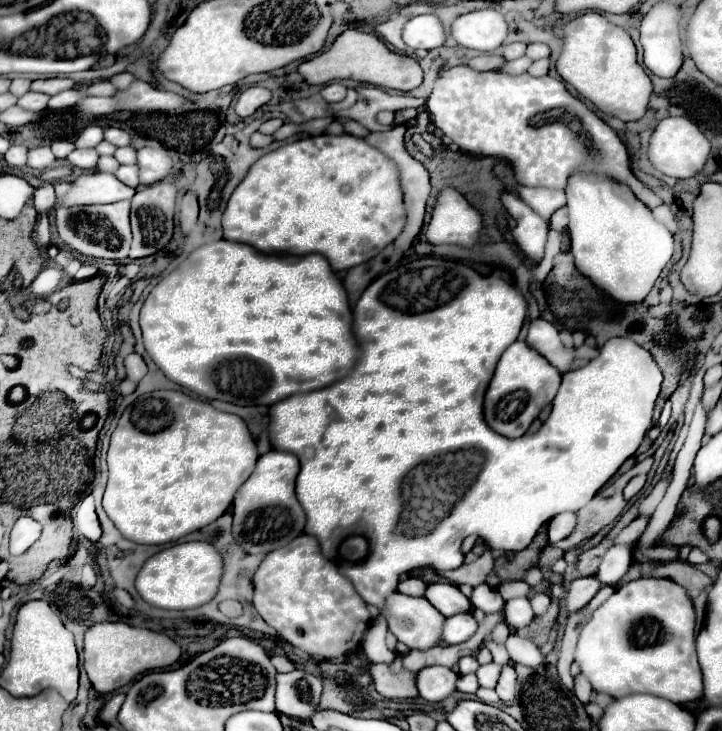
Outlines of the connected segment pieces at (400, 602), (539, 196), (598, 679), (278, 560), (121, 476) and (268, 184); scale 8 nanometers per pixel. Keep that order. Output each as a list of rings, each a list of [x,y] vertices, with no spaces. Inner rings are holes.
[[[394,592],[386,600],[384,616],[390,632],[410,650],[428,650],[442,642],[446,618],[426,600]]]
[[[530,188],[530,194],[520,196],[528,206],[534,208],[534,212],[540,212],[540,216],[548,222],[550,216],[566,204],[562,190],[552,188]]]
[[[638,578],[632,580],[628,584],[624,584],[622,588],[618,588],[592,616],[592,620],[582,628],[580,632],[580,640],[578,640],[578,648],[576,648],[576,662],[580,664],[582,674],[586,674],[592,682],[592,688],[596,692],[606,692],[614,698],[632,694],[632,692],[648,692],[654,696],[664,696],[676,704],[684,704],[684,702],[692,702],[692,700],[700,700],[702,698],[702,672],[700,672],[700,664],[698,664],[698,656],[696,656],[696,638],[694,638],[694,626],[696,626],[696,612],[694,612],[694,604],[688,596],[688,592],[676,584],[674,580],[668,578]]]
[[[302,534],[296,540],[288,542],[284,548],[272,550],[256,570],[252,582],[254,582],[254,608],[264,618],[264,622],[270,624],[292,646],[318,658],[336,658],[358,650],[364,630],[368,628],[370,622],[370,614],[362,614],[368,612],[366,602],[356,594],[350,580],[336,570],[336,564],[322,556],[316,538]]]
[[[158,390],[140,396],[132,406],[128,406],[122,418],[118,420],[116,430],[112,432],[108,448],[110,478],[102,506],[124,538],[138,544],[168,544],[218,520],[232,504],[236,490],[252,474],[256,460],[258,460],[256,442],[252,440],[250,430],[240,416],[220,412],[212,408],[208,402],[196,402],[184,392]],[[146,398],[160,398],[168,402],[170,424],[160,432],[140,430],[134,424],[136,404]]]
[[[320,134],[320,136],[308,136],[302,140],[296,140],[292,144],[280,146],[274,152],[264,154],[246,174],[246,178],[240,182],[240,186],[234,190],[234,194],[228,200],[228,206],[224,210],[222,216],[222,226],[224,226],[224,238],[232,240],[232,242],[242,242],[242,244],[250,244],[260,252],[274,252],[274,250],[288,250],[294,252],[298,250],[298,254],[310,254],[310,252],[318,252],[322,256],[328,258],[332,270],[344,270],[344,268],[352,268],[356,264],[362,264],[366,260],[370,260],[372,256],[376,256],[384,246],[388,246],[390,242],[394,242],[398,238],[398,234],[404,228],[404,202],[402,202],[402,192],[400,192],[400,182],[396,176],[396,166],[380,152],[376,152],[372,146],[364,144],[362,138],[350,136],[350,134],[340,134],[340,136],[330,136],[330,134]]]

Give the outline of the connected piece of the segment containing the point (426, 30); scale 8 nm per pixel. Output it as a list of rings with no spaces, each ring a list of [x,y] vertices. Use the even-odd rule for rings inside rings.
[[[422,14],[422,16],[414,16],[412,20],[406,22],[402,38],[410,48],[432,50],[446,42],[446,32],[444,32],[444,26],[438,16]]]

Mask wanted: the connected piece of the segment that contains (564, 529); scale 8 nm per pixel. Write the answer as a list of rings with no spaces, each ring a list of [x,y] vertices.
[[[562,512],[562,514],[554,516],[548,524],[550,544],[556,544],[556,542],[568,538],[572,534],[572,530],[576,528],[576,522],[578,522],[578,516],[574,512]]]

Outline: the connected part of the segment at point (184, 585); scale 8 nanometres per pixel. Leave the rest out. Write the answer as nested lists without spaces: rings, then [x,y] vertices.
[[[182,542],[158,552],[142,566],[136,578],[136,590],[148,604],[158,608],[166,610],[198,608],[216,596],[222,572],[224,572],[222,556],[210,542]]]

